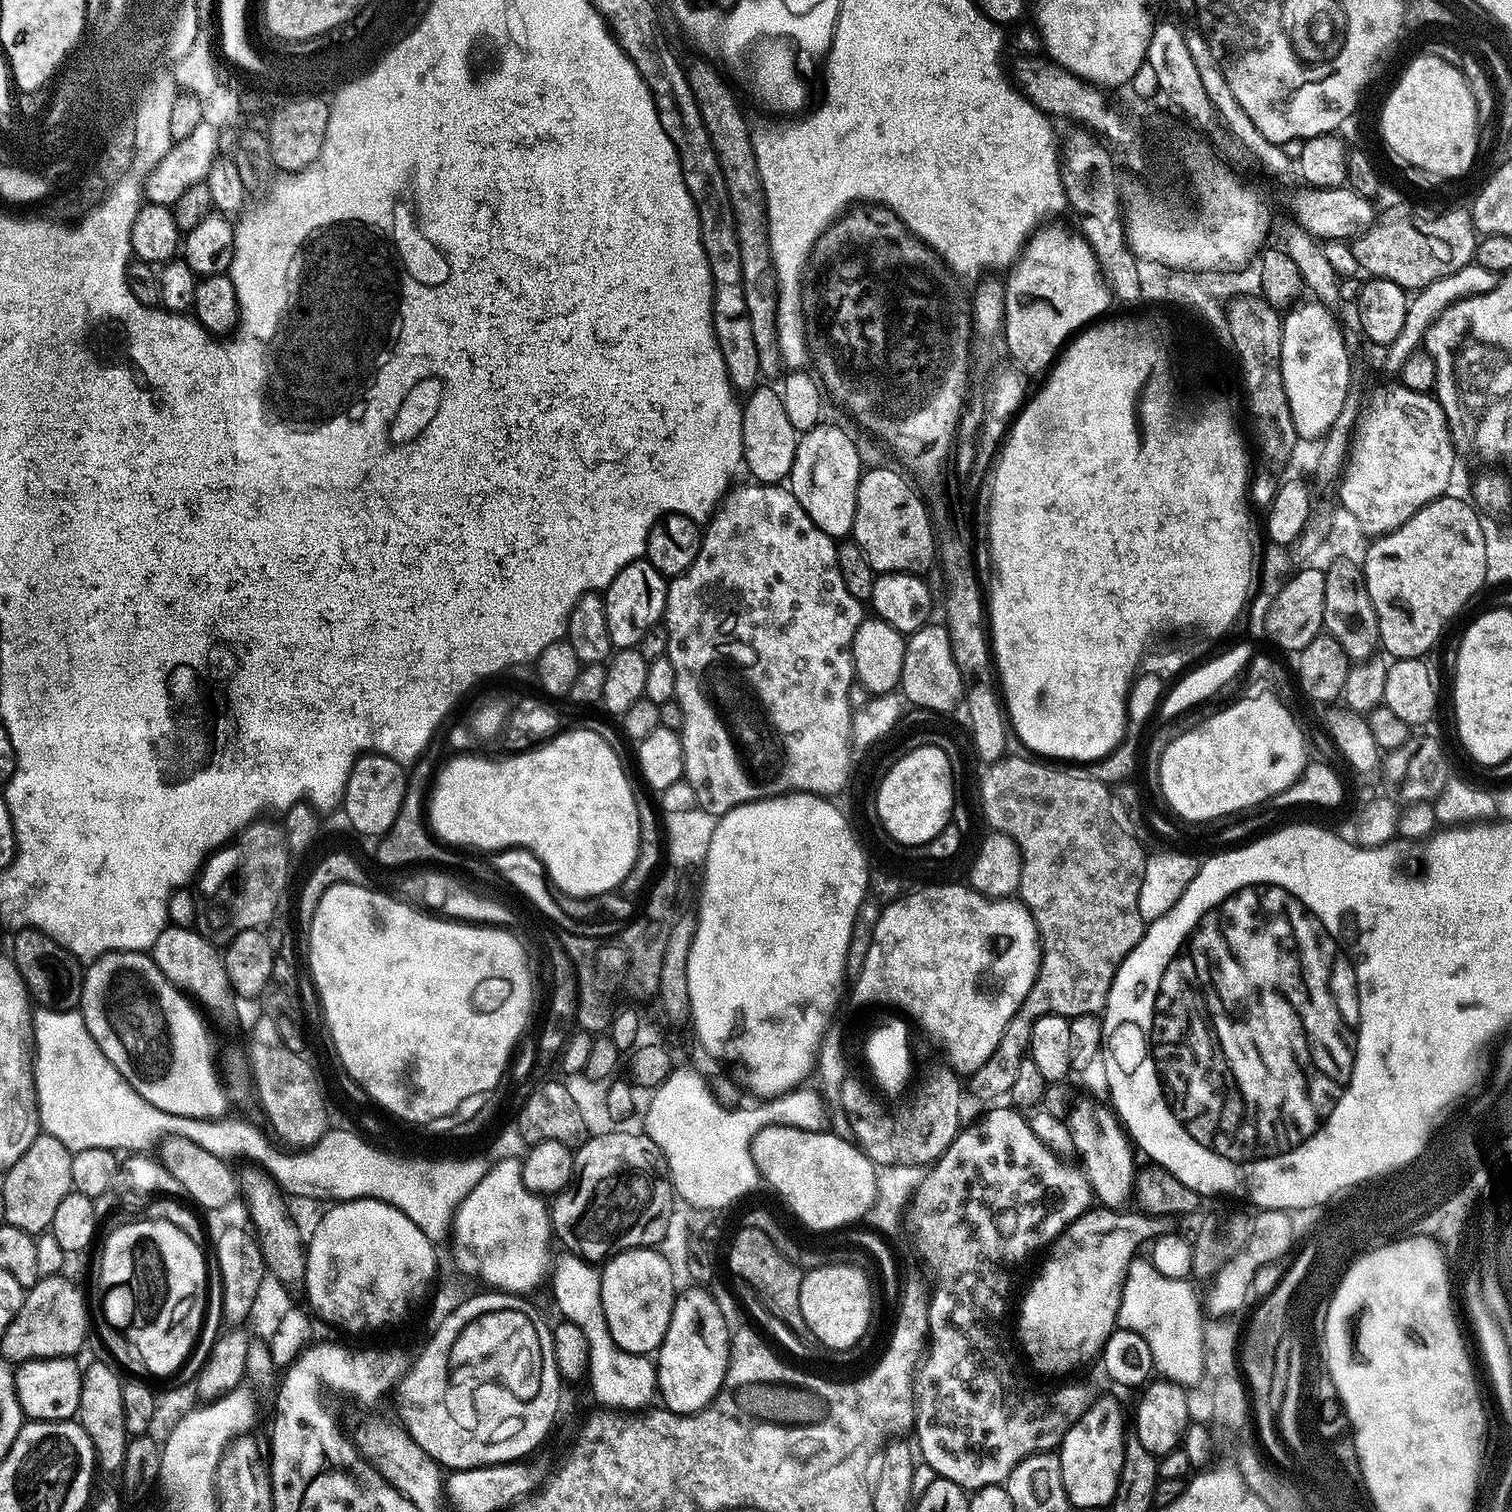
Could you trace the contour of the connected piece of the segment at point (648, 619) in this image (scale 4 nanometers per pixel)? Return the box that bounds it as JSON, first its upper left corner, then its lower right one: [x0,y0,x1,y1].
[602,558,668,649]

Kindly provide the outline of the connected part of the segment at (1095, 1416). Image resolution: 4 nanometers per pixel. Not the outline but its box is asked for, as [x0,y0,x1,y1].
[1058,1396,1126,1508]

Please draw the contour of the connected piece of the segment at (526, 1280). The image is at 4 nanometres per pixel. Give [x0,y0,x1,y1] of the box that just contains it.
[452,1159,554,1294]

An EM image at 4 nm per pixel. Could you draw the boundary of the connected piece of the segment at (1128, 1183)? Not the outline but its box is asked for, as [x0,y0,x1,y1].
[1066,1096,1136,1210]

